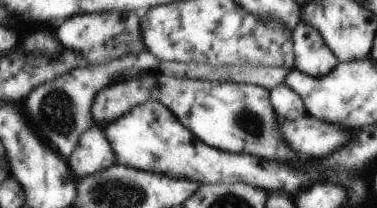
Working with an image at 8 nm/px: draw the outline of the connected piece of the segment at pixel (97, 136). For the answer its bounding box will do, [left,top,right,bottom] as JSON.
[68,125,119,177]

